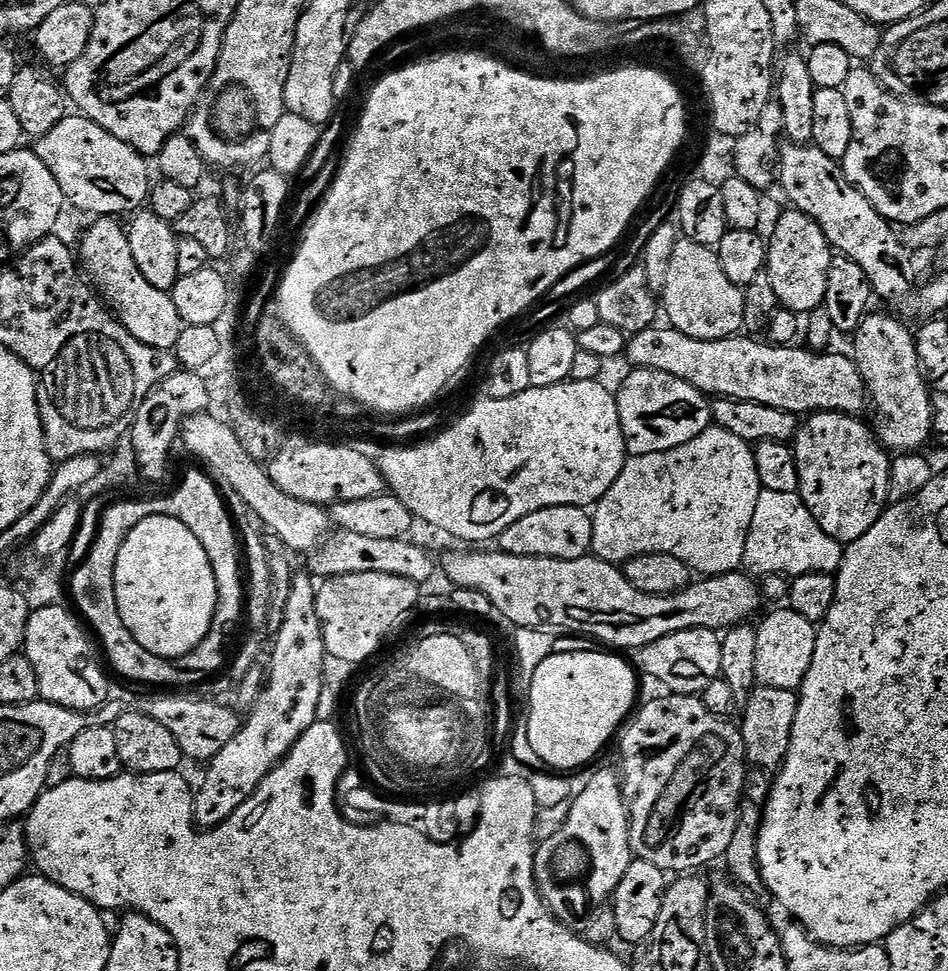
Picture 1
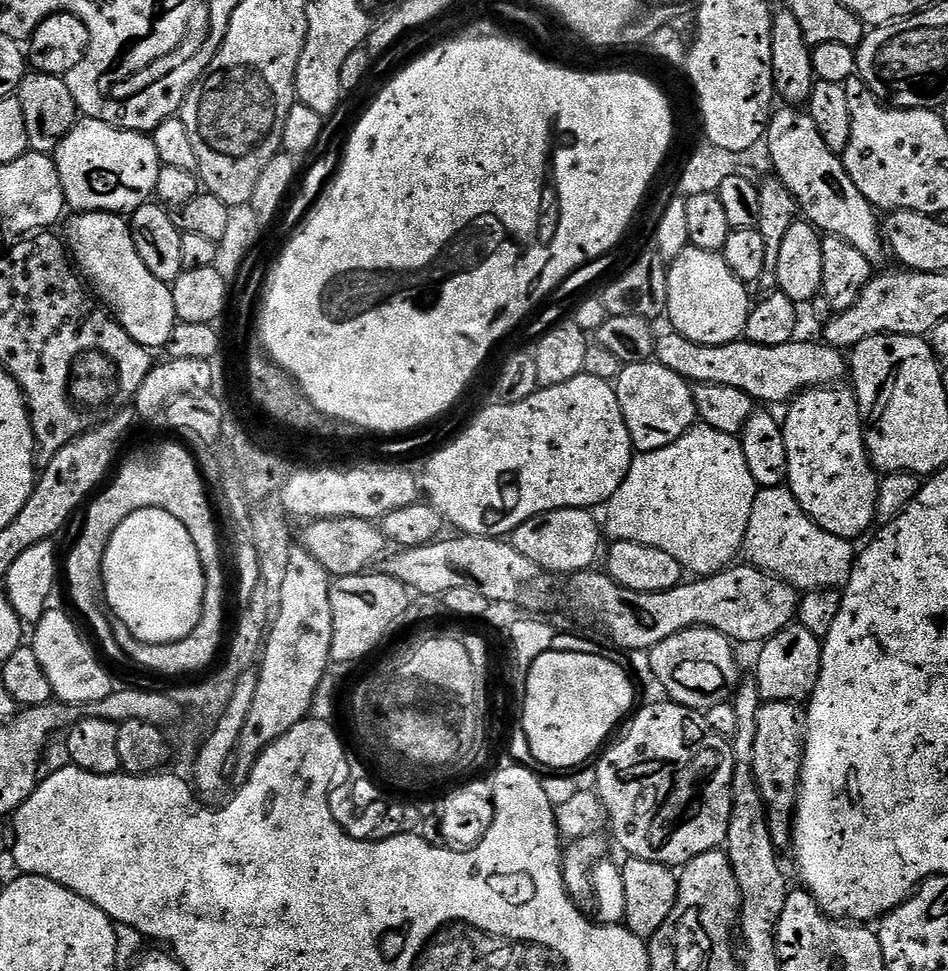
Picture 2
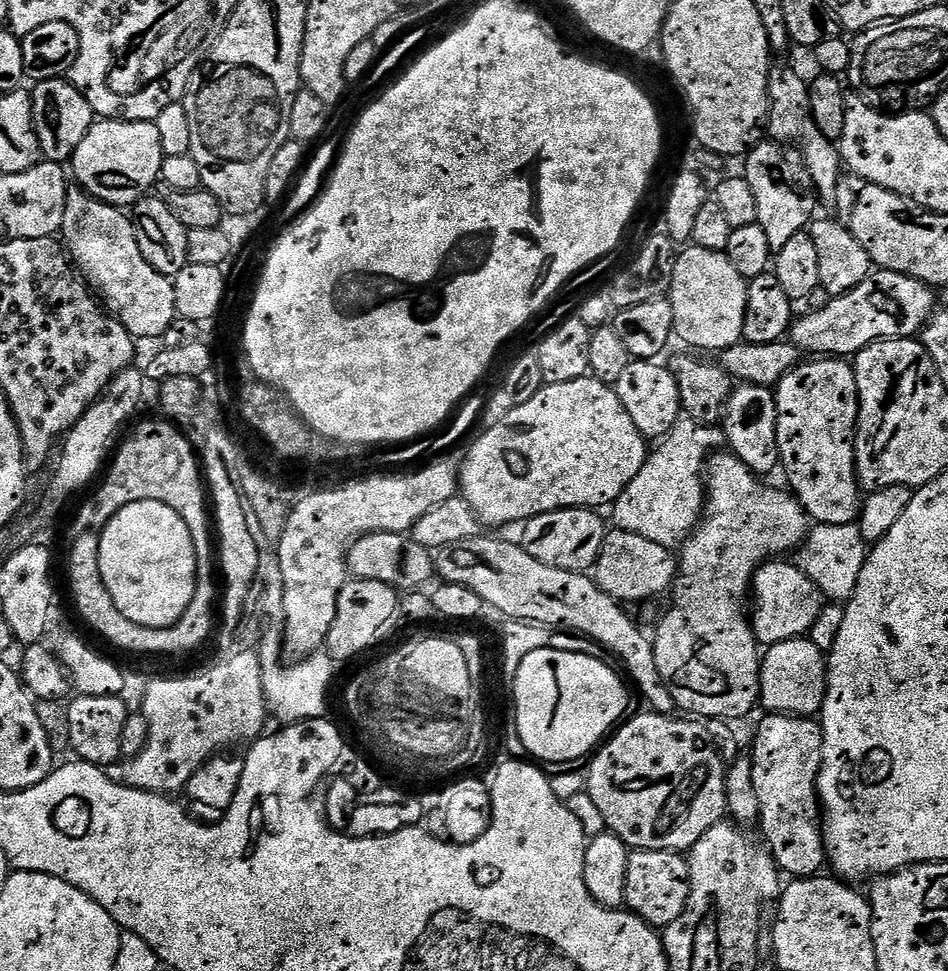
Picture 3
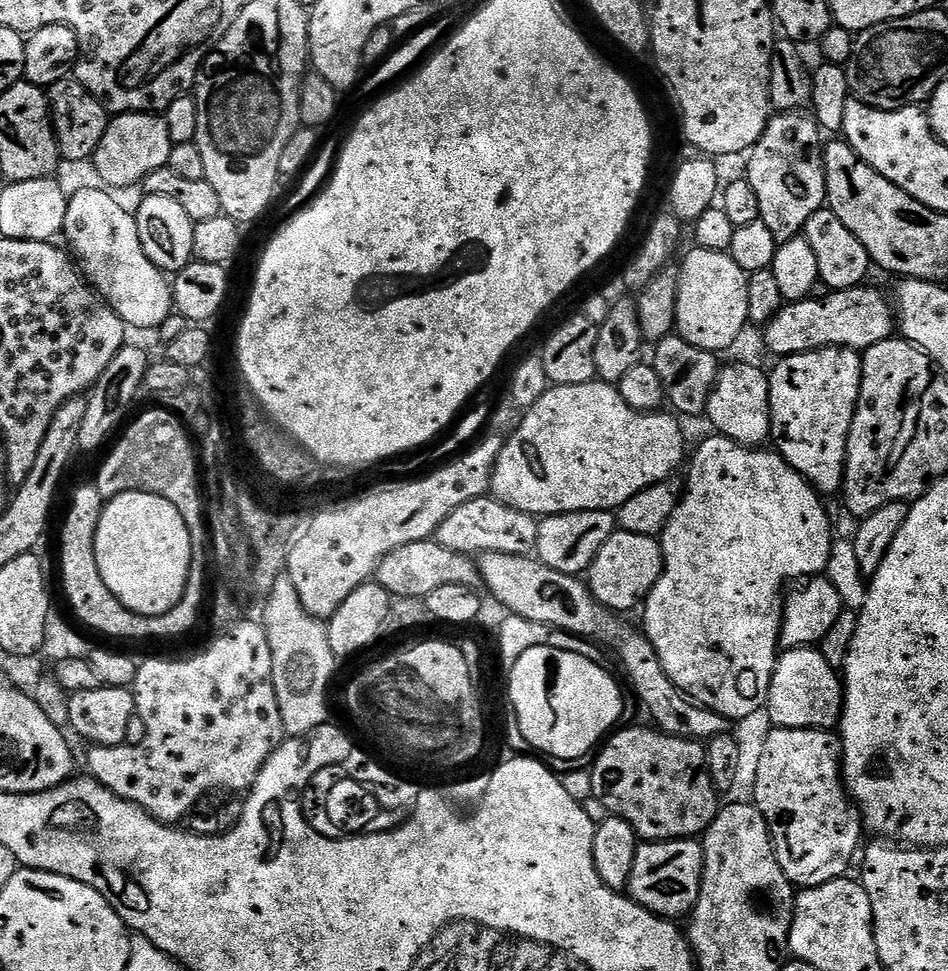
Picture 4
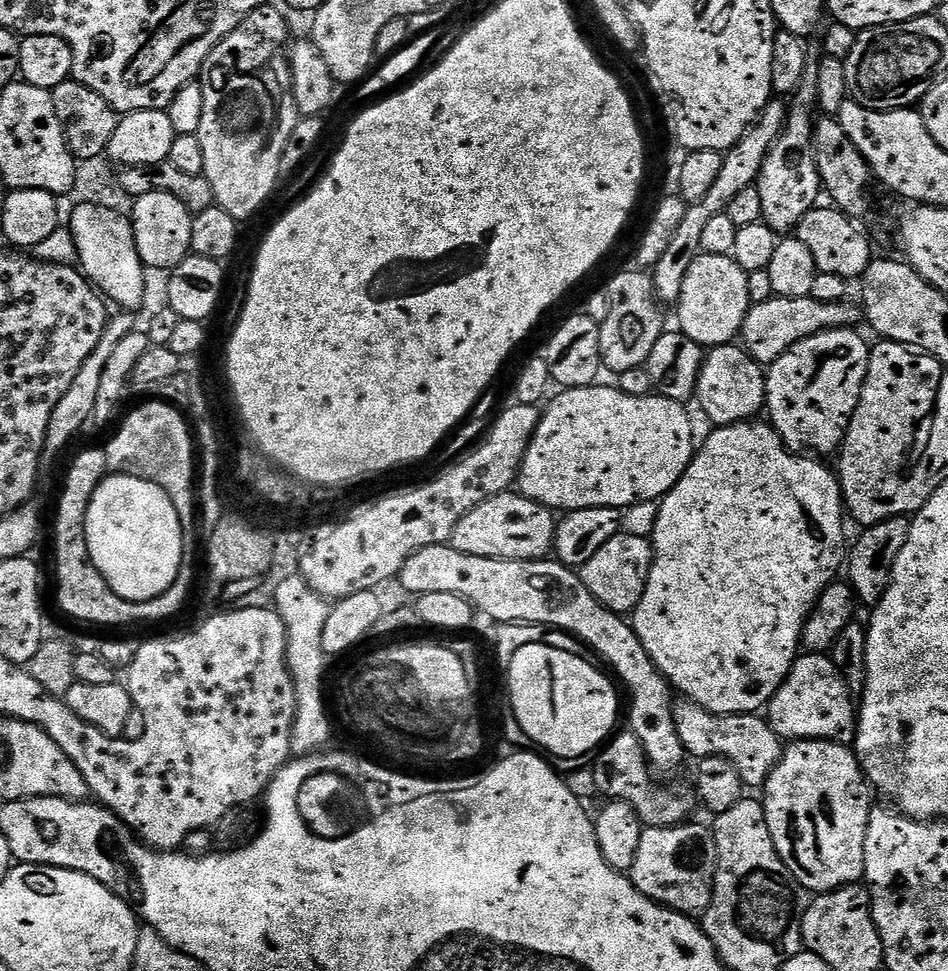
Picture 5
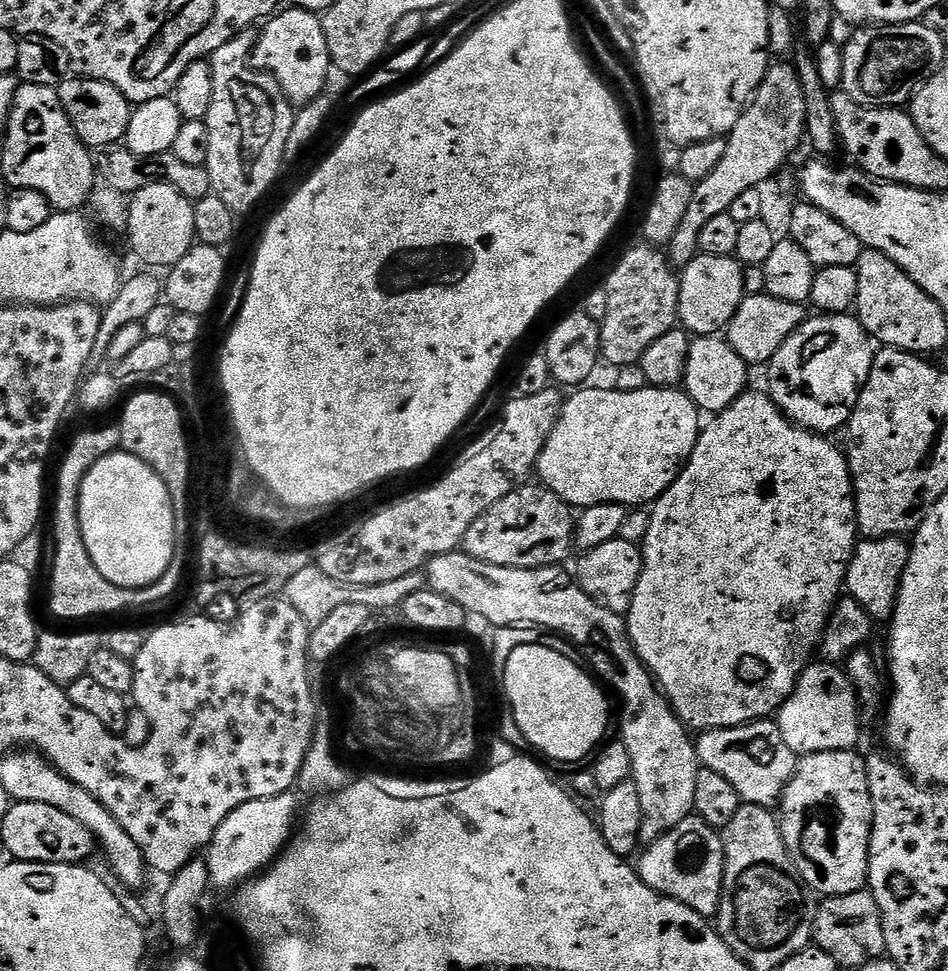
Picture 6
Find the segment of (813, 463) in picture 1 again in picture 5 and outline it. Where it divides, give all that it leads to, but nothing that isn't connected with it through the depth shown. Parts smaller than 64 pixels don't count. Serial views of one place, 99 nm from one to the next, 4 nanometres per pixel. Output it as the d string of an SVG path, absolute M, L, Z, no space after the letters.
M847 327L819 332L790 346L782 358L767 365L764 378L766 416L789 452L835 453L843 444L844 431L848 429L866 382L870 351L869 341L852 331L856 330Z

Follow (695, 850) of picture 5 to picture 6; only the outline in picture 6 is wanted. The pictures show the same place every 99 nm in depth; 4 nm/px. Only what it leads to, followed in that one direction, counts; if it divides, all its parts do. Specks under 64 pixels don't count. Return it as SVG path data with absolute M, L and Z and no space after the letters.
M693 814L678 822L674 830L647 845L639 856L638 871L650 890L677 900L682 906L690 906L690 910L706 918L715 917L724 885L724 842L721 833L701 816Z

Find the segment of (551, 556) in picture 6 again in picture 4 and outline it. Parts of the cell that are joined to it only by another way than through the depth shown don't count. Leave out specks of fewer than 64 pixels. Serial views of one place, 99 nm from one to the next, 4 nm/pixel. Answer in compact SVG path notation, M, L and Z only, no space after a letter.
M485 494L479 496L477 500L458 506L458 510L454 510L454 514L450 514L438 526L434 539L442 546L446 546L446 550L454 550L469 558L482 552L531 557L536 550L537 536L537 517L522 510L514 510L501 500Z

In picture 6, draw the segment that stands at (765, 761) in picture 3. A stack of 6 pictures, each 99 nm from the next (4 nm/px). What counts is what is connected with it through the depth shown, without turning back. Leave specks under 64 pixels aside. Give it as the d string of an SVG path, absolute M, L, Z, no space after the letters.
M830 750L829 752L811 752L803 757L796 765L796 772L790 778L783 796L778 805L778 819L780 822L780 833L786 842L786 850L798 870L801 880L813 893L821 892L821 897L841 896L842 894L854 894L863 892L868 888L868 847L872 837L872 799L870 798L870 782L866 778L866 759L859 756L856 750Z

